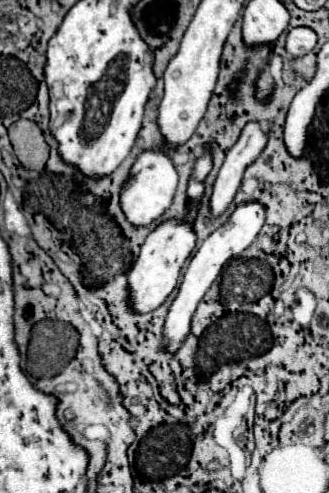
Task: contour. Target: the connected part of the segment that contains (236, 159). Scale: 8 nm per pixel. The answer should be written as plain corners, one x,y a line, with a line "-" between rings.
248,123
238,143
226,153
226,159
218,171
218,177
212,187
212,197
208,203
210,217
220,217
228,209
242,181
244,169
256,161
264,145
266,145
266,133
260,129
258,123

